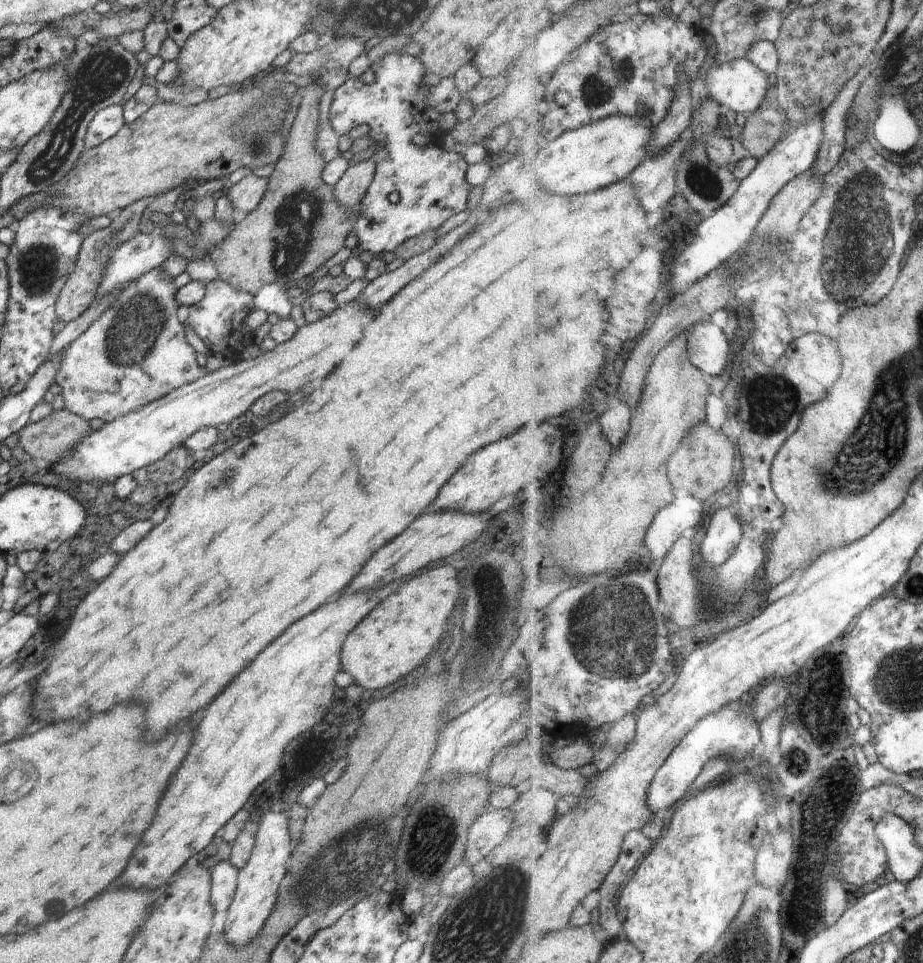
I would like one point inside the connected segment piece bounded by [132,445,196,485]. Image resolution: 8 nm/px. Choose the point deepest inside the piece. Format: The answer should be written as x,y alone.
173,466

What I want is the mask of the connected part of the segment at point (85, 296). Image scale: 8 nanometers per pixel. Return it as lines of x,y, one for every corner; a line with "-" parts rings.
155,198
142,199
127,206
121,215
111,220
107,227
96,228
88,235
80,247
74,270
69,274
66,284
59,292
58,300
55,302
57,318
62,322
69,323
78,318
95,300
99,284
105,275
106,265
109,263
113,252
126,241
134,238
139,233
140,218
148,204

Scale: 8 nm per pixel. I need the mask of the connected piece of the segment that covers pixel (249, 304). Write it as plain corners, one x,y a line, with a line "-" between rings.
217,278
205,283
205,295
198,304
188,307
188,319
184,327
194,330
194,334
209,347
210,351
222,351
223,348
235,346
238,351
246,344
252,344
252,332
248,330
244,319
256,310
254,296
242,291
237,291
230,284

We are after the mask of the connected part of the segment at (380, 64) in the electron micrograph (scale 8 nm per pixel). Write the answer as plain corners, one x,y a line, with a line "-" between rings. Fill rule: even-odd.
390,53
372,64
375,81
371,84
363,84
358,77
348,79
334,90
332,104
329,113
331,127
340,136
348,135
352,128
368,126
367,136
372,140
372,146
376,148
371,158
376,165
374,176
368,186
359,207
359,217
355,222
354,234
357,236
360,250
372,252
377,256
385,252
395,251
405,240
418,236
426,231
434,231
440,228
450,216
467,211
468,194
472,185
466,181
466,169
469,164
464,161
459,153
446,151
441,143
434,143
420,148
413,141
417,135
442,138
445,135
439,125
440,113
432,108
424,110
424,118
408,118
408,112
412,112
410,106
422,104
427,97
428,87
422,85
422,78
428,74
422,61
408,53

